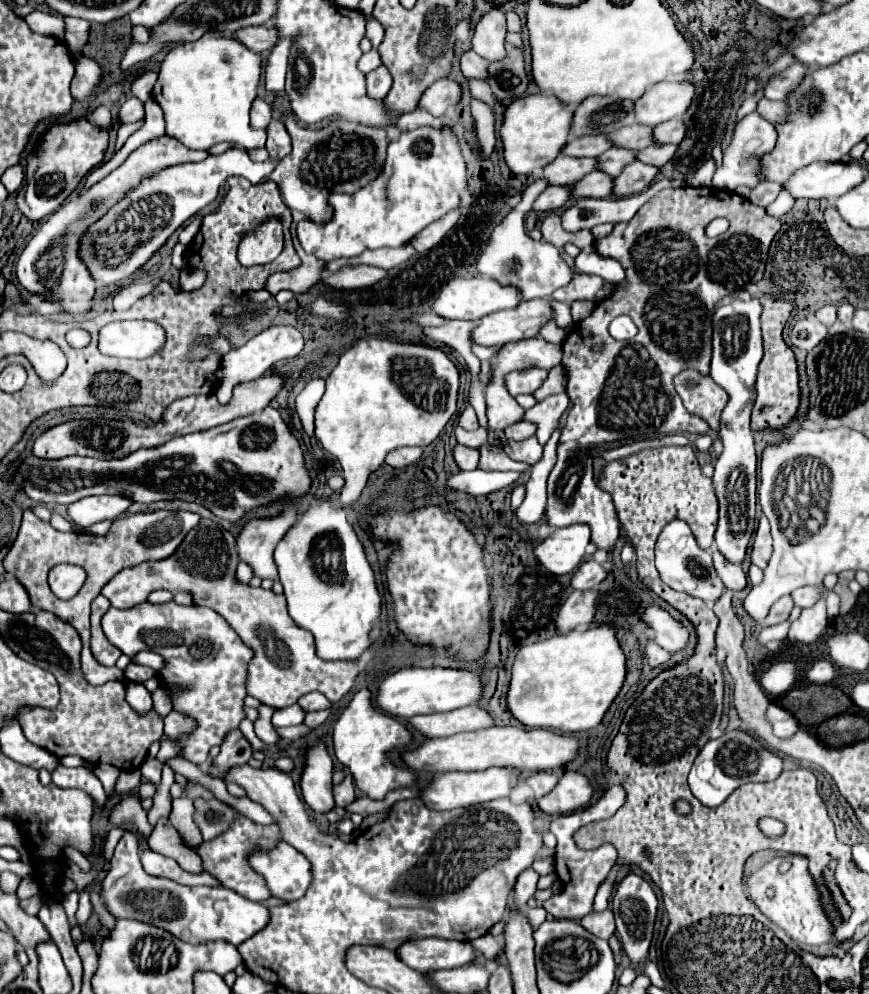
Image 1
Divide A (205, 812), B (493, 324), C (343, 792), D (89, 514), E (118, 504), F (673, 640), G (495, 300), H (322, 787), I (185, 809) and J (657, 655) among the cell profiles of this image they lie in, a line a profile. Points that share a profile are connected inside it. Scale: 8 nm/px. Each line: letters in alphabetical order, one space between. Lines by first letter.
A
B
C
D E
F
G
H
I
J

